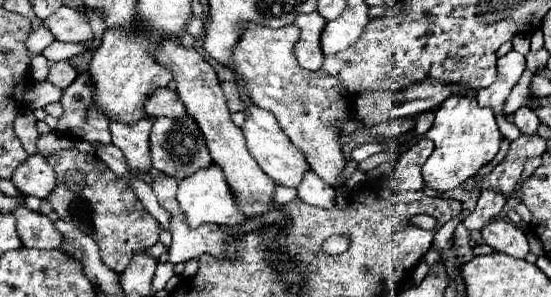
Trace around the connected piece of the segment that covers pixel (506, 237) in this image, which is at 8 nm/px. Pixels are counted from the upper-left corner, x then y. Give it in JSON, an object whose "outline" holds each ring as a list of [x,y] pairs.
{"outline":[[[506,219],[490,221],[482,229],[482,237],[494,251],[506,253],[510,257],[524,259],[530,251],[524,231]]]}

